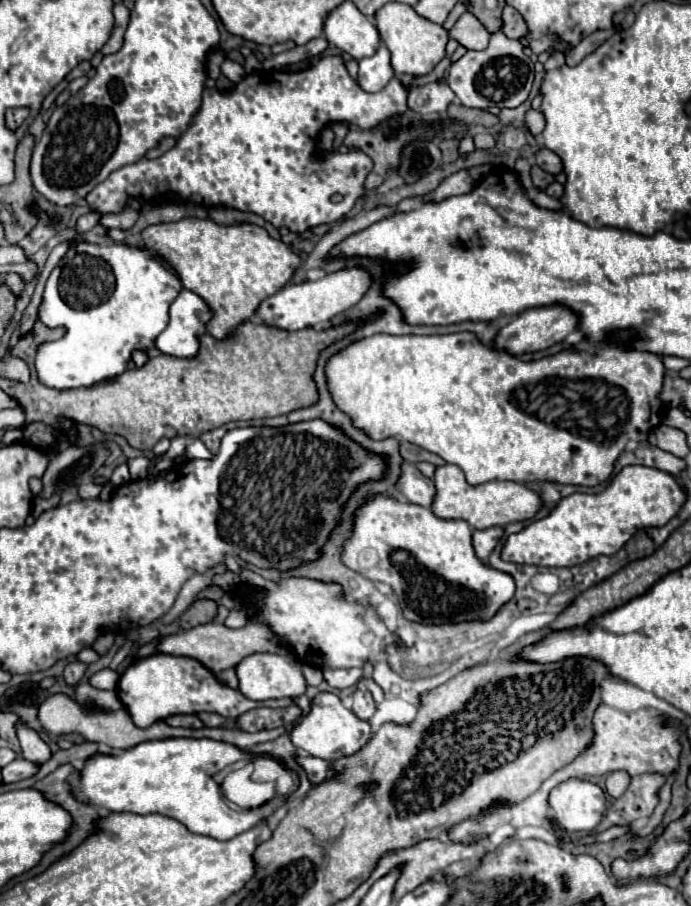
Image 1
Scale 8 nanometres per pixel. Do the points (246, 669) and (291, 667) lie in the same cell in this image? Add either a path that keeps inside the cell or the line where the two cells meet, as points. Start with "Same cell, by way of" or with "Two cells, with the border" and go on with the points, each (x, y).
Same cell, by way of (265, 658)

